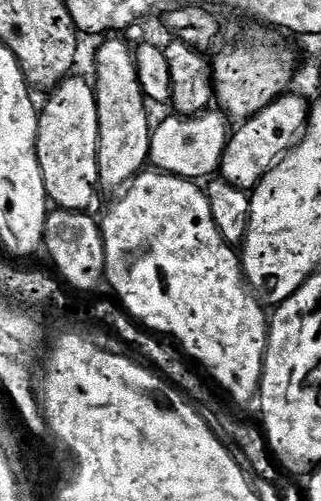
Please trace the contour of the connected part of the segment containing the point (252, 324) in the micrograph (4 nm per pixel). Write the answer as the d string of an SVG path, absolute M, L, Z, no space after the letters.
M142 171L138 173L128 188L120 194L120 197L121 201L115 202L106 211L105 218L102 216L99 221L101 234L103 235L103 243L105 244L105 280L108 288L111 287L117 292L118 299L122 301L118 302L120 302L125 312L134 321L140 323L144 328L158 335L164 335L166 338L176 342L208 374L212 384L230 402L238 401L239 404L245 405L252 397L254 400L258 396L261 388L261 372L263 371L265 348L267 347L267 339L269 338L270 318L267 316L266 306L253 296L246 282L245 274L241 268L241 258L238 250L225 242L223 235L219 235L219 227L215 227L215 219L211 219L211 203L207 203L204 188L197 181L188 181L187 179L176 177L170 173Z

